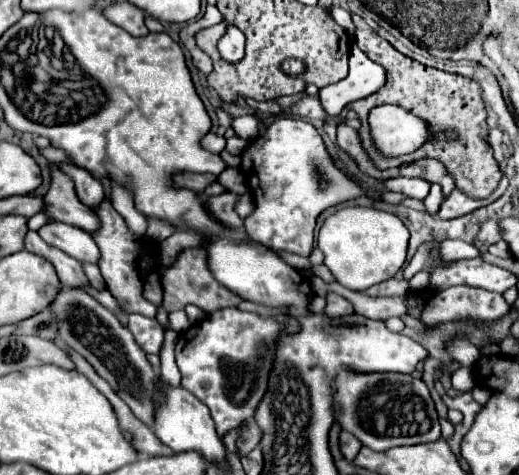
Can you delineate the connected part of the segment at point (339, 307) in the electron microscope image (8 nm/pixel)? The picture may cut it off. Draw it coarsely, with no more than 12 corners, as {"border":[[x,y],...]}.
{"border":[[329,294],[325,314],[353,314],[353,306],[339,294]]}

